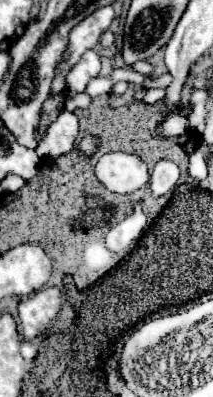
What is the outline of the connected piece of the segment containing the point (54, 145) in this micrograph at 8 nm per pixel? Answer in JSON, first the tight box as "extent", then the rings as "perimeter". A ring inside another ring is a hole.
{"extent":[36,110,78,158],"perimeter":[[[64,110],[50,126],[46,132],[46,138],[36,148],[36,154],[40,158],[58,158],[62,154],[68,154],[74,148],[78,136],[78,118]]]}

